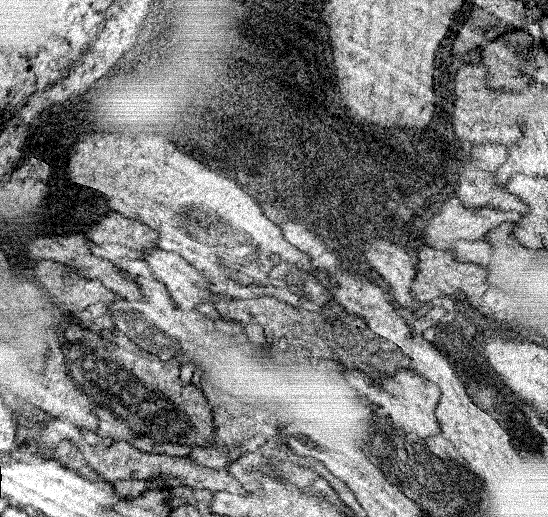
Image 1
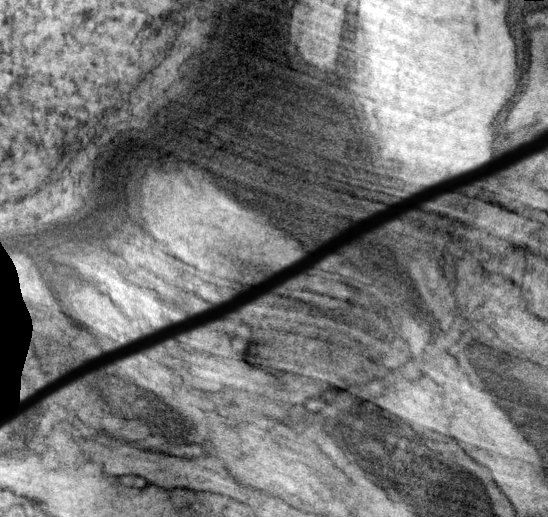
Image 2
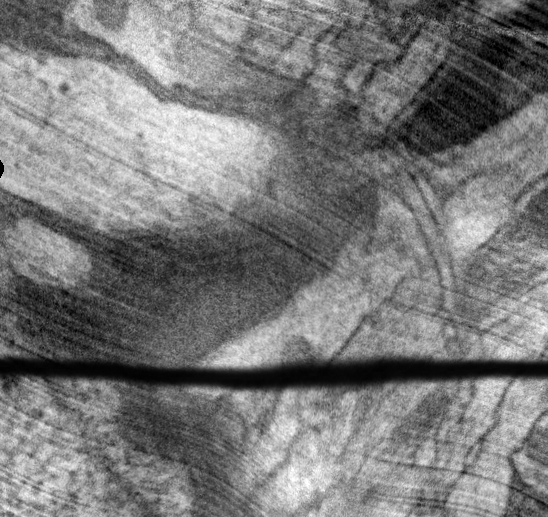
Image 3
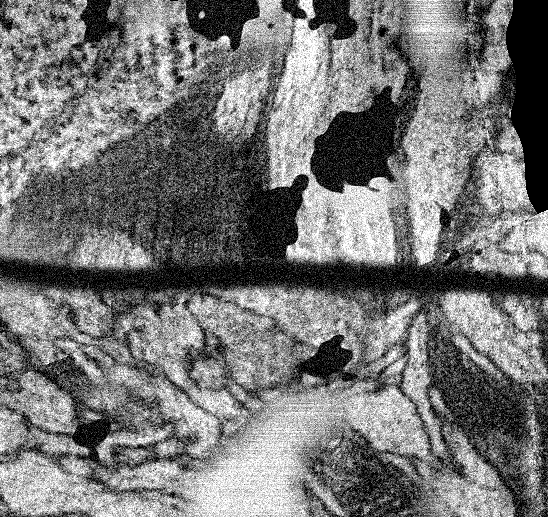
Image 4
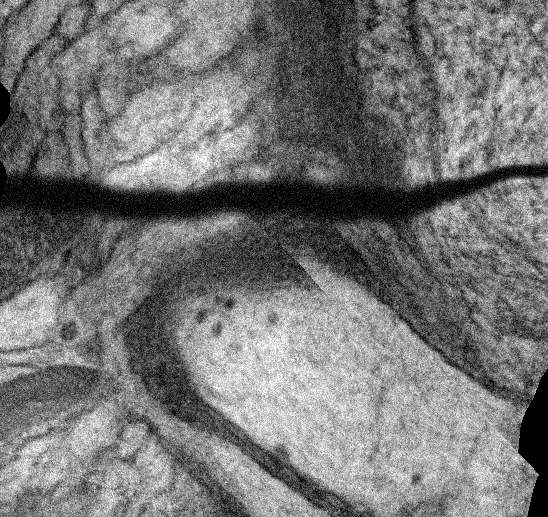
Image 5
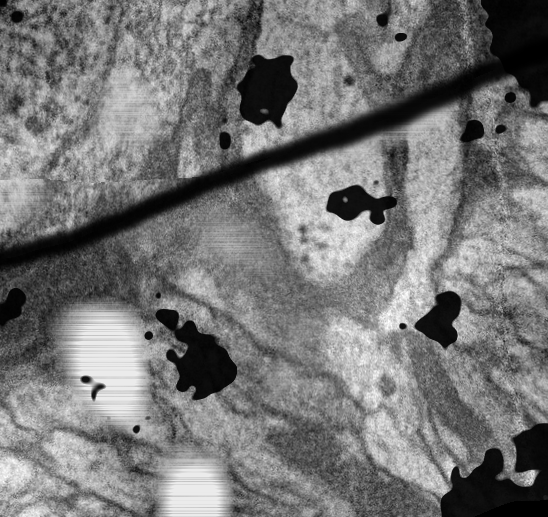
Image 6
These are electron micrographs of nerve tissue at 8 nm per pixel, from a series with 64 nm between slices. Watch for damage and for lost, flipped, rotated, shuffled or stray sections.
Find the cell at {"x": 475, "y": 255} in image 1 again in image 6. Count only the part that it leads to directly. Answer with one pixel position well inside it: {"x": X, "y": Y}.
{"x": 476, "y": 297}

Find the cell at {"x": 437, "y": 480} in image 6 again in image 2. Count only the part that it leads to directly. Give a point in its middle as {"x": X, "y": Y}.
{"x": 419, "y": 405}

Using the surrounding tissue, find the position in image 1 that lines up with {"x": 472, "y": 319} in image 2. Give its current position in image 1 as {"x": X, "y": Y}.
{"x": 448, "y": 304}

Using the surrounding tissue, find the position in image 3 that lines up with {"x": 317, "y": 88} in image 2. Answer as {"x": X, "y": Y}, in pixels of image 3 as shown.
{"x": 96, "y": 265}

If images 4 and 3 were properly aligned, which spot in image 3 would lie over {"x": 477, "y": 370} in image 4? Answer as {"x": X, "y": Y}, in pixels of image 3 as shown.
{"x": 446, "y": 83}

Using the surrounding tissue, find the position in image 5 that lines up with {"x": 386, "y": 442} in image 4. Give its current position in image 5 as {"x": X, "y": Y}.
{"x": 10, "y": 315}

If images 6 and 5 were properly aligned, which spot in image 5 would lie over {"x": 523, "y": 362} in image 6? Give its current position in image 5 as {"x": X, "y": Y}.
{"x": 38, "y": 477}

